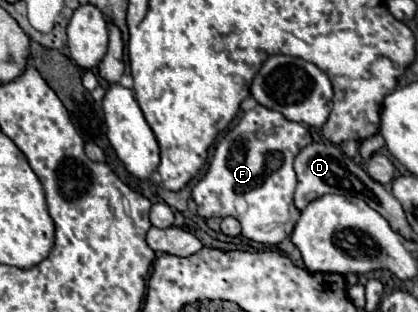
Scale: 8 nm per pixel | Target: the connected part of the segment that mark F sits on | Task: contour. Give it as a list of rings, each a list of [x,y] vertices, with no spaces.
[[[260,104],[248,110],[240,122],[218,140],[206,174],[192,188],[198,214],[204,218],[232,216],[240,222],[244,238],[266,246],[278,246],[290,236],[300,216],[292,200],[292,162],[310,142],[310,132],[302,124],[286,120],[280,112]]]

